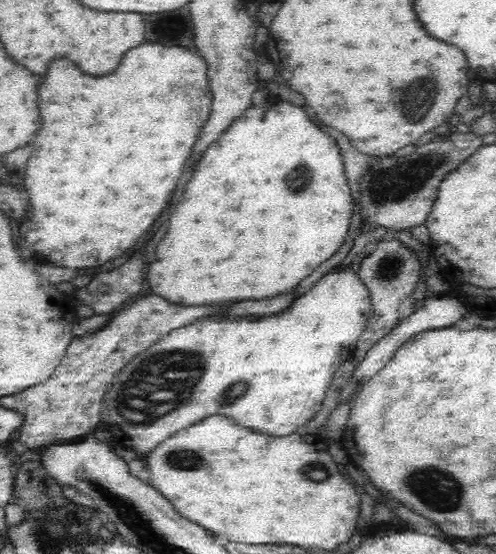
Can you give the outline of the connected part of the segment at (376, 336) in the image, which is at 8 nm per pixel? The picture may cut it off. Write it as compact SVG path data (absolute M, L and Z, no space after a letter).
M387 238L387 240L378 242L371 254L364 255L356 275L369 291L372 310L352 354L358 367L364 361L369 349L373 348L377 341L388 332L391 332L395 325L399 324L399 304L413 293L417 282L421 279L421 263L415 251L409 250L405 243L394 238Z

